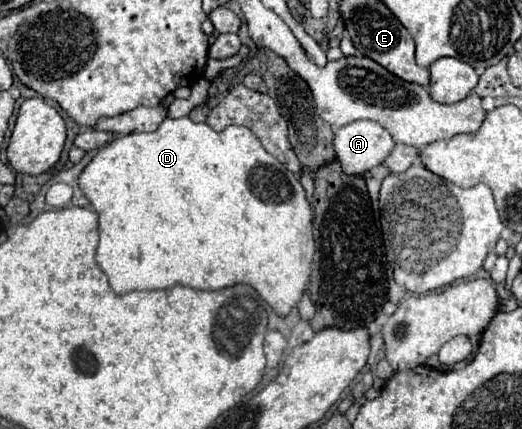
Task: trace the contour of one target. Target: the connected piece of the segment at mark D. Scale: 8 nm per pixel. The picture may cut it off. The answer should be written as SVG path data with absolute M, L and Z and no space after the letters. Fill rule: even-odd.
M187 116L185 118L165 118L163 124L149 134L129 134L119 136L107 146L103 146L97 156L87 164L83 174L79 176L79 186L83 194L89 198L93 208L99 214L99 248L97 248L97 264L105 270L109 278L109 286L117 294L127 294L133 290L163 290L175 284L197 288L197 290L223 290L235 284L249 284L257 290L257 294L273 308L277 316L287 316L293 306L299 304L303 294L309 290L311 280L311 258L315 252L313 246L313 208L305 196L305 190L299 182L299 176L289 172L275 156L271 156L259 142L259 138L245 126L227 126L223 132L215 132L209 124L195 124Z

